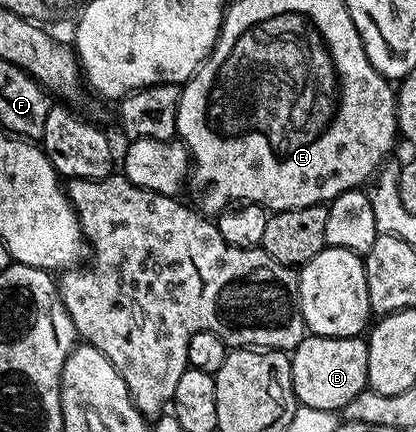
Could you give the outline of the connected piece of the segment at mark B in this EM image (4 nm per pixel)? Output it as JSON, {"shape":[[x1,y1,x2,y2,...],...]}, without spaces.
{"shape":[[304,336,296,349,290,350,293,371,293,391,299,405,317,407,321,411,342,411,361,391,368,388,369,351,362,336,317,337]]}

